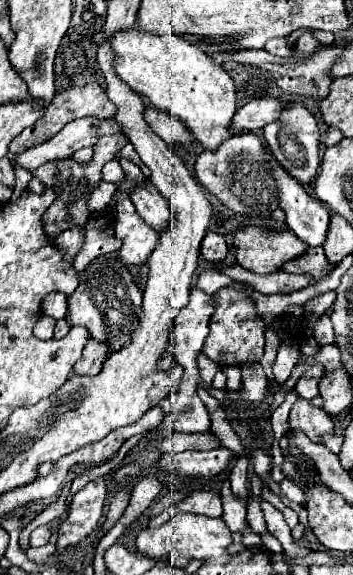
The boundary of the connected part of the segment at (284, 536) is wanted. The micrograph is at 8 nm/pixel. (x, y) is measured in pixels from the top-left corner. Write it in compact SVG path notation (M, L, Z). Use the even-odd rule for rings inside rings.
M262 501L262 511L264 511L266 523L268 523L268 533L274 535L274 537L282 543L284 551L286 551L290 557L304 557L304 555L310 553L308 549L298 547L298 545L294 543L294 539L292 539L292 535L290 535L290 527L288 527L286 521L284 521L284 515L282 515L274 505L270 505L268 501Z

